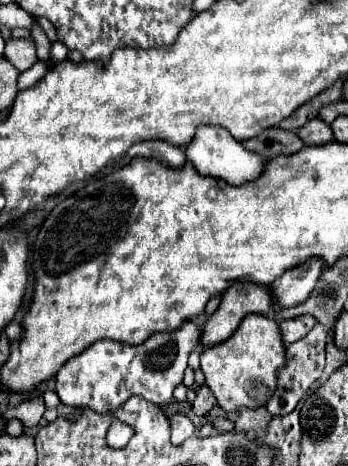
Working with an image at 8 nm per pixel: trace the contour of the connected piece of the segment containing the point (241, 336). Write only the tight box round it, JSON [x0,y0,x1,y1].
[200,314,286,412]

